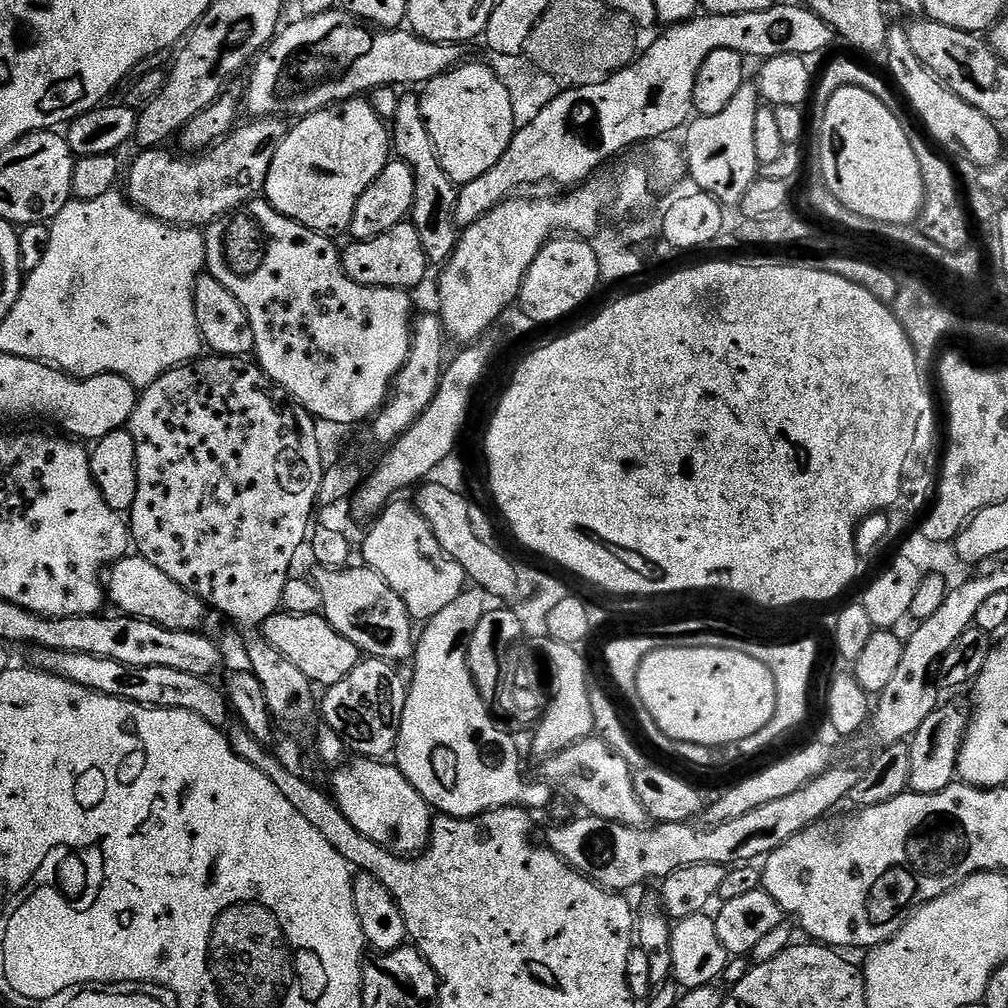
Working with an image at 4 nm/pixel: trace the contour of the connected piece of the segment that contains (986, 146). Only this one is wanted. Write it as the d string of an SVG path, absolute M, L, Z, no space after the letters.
M903 27L888 28L887 52L888 72L892 75L893 82L900 87L901 94L908 99L909 106L916 111L923 131L941 149L949 148L952 152L961 152L970 163L976 164L977 169L982 169L1001 158L1000 132L996 129L999 128L997 121L986 118L986 114L974 110L974 106L962 102L962 98L955 96L949 88L941 86L918 62L918 58L914 58L910 50L908 33Z

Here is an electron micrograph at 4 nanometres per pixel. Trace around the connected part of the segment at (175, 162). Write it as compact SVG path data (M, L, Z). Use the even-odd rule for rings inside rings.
M256 118L243 128L243 126L237 127L235 131L224 137L223 140L219 141L215 146L207 149L203 154L179 154L180 156L175 156L172 152L164 152L163 147L159 148L149 148L147 150L141 151L140 157L132 164L132 169L127 169L126 180L128 176L128 188L126 187L126 195L129 200L132 201L136 207L141 208L142 211L147 214L147 216L153 216L155 220L161 220L167 224L174 224L177 226L207 226L213 224L215 220L221 220L223 216L231 216L237 208L244 207L249 200L255 200L257 197L263 193L264 183L266 182L266 174L270 170L270 162L274 162L274 154L278 154L278 146L282 146L284 141L284 136L288 132L289 125L285 123L283 119L280 118Z

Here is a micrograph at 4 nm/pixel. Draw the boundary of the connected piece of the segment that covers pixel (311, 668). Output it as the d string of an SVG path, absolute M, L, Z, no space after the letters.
M283 610L267 616L262 625L262 636L284 658L289 659L299 670L306 674L313 685L324 684L325 689L334 687L346 674L350 674L360 665L362 653L350 638L342 638L334 626L330 626L327 616L317 614L290 614Z

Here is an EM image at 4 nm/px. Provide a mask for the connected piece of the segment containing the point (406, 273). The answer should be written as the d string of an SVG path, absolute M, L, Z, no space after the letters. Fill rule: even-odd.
M411 222L394 226L394 230L378 234L378 238L357 240L349 245L348 249L345 247L341 251L340 261L347 276L362 286L413 290L430 271L428 259L422 250L422 238L418 238L418 230L414 230Z

